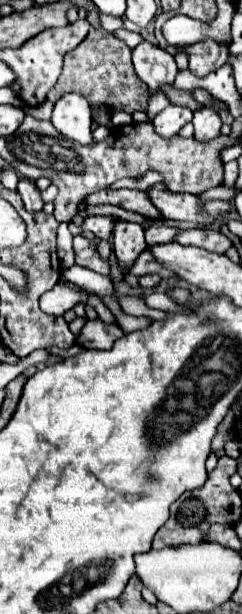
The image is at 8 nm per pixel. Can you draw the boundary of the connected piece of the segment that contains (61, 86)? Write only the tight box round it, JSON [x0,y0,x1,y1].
[47,27,151,113]

